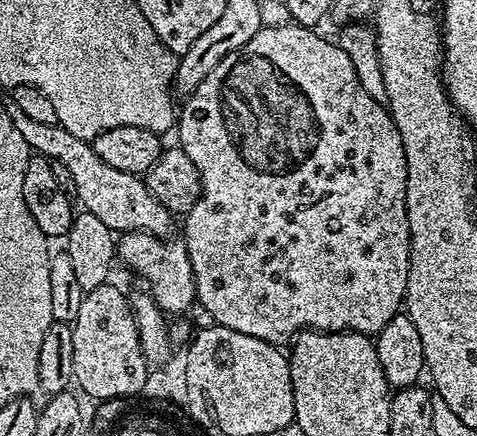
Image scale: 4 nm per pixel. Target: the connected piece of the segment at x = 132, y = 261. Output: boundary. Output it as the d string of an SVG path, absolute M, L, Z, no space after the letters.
M126 232L118 240L118 260L148 283L147 295L165 312L184 312L197 303L194 270L183 239L155 236L148 232Z

